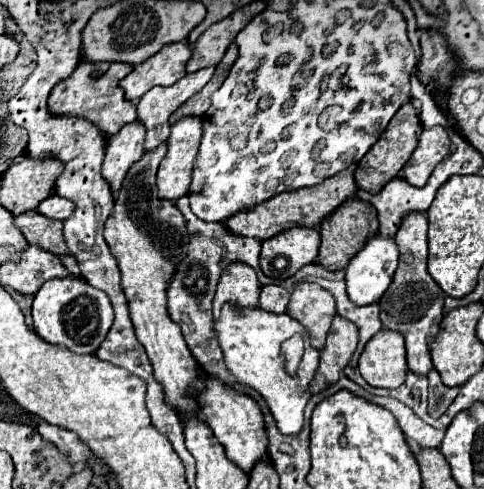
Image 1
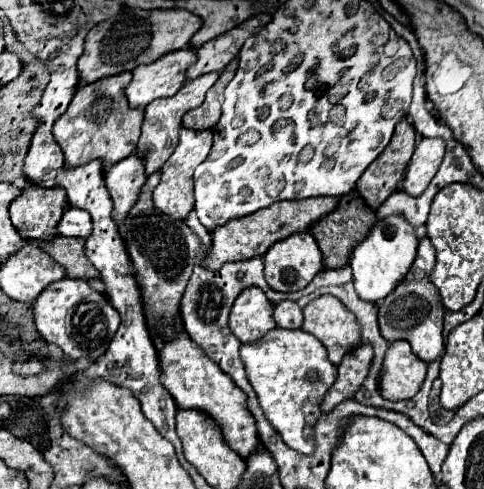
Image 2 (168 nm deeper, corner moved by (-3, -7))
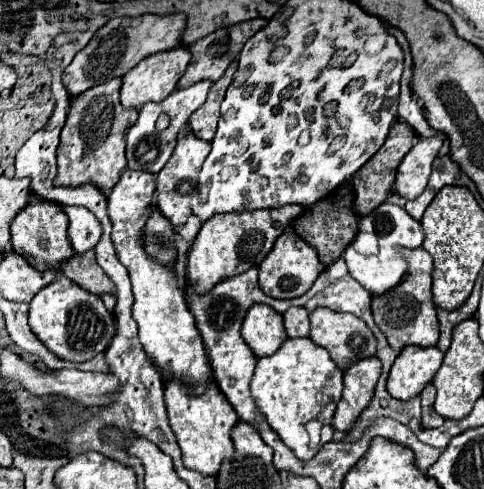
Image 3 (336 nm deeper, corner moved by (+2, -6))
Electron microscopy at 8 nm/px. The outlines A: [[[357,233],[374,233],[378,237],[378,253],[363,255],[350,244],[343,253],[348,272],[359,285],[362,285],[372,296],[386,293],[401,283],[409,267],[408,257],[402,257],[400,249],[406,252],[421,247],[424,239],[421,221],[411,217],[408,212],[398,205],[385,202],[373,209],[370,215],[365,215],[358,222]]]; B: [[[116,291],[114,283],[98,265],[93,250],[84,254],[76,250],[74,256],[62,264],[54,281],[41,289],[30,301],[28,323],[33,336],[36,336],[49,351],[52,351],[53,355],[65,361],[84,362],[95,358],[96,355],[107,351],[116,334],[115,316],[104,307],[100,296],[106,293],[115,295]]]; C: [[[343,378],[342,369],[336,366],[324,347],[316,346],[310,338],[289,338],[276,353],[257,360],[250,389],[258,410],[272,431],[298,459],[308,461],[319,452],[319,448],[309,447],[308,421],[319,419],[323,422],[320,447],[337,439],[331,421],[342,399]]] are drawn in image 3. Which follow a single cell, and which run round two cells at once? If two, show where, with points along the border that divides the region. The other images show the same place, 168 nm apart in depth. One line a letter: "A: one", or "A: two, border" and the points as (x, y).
A: one
B: two, border (59, 272), (65, 274), (84, 290), (99, 296)
C: one

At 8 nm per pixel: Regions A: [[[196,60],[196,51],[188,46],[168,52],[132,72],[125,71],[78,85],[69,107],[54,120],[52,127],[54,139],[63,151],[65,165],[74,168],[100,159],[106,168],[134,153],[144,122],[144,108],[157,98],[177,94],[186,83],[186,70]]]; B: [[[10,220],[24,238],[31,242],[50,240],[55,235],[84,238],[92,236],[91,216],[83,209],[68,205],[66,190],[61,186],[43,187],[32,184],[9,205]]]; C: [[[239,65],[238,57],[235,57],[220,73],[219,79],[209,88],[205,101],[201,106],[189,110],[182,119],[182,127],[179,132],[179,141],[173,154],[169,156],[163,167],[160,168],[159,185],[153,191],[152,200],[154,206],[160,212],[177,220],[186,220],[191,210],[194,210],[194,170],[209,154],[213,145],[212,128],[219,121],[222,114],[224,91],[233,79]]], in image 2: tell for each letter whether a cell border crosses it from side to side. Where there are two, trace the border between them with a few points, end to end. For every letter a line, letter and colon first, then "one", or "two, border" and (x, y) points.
A: two, border (132, 72), (130, 82), (123, 90), (124, 95), (130, 105), (143, 109)
B: two, border (68, 206), (57, 220), (55, 228), (58, 234)
C: two, border (182, 127), (197, 129), (211, 129)

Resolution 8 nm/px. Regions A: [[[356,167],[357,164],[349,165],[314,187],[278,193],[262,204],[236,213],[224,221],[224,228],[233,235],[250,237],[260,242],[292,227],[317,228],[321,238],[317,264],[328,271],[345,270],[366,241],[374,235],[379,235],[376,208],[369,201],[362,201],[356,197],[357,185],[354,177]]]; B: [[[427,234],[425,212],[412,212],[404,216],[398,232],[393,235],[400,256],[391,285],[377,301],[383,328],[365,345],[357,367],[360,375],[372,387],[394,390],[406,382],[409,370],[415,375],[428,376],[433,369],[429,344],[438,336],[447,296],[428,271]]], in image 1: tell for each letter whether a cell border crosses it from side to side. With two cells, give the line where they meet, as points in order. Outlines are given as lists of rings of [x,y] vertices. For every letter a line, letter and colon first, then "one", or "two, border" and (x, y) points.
A: two, border (355, 196), (340, 203), (318, 224), (318, 228)
B: two, border (383, 328), (397, 330), (403, 336), (406, 361), (409, 369)

